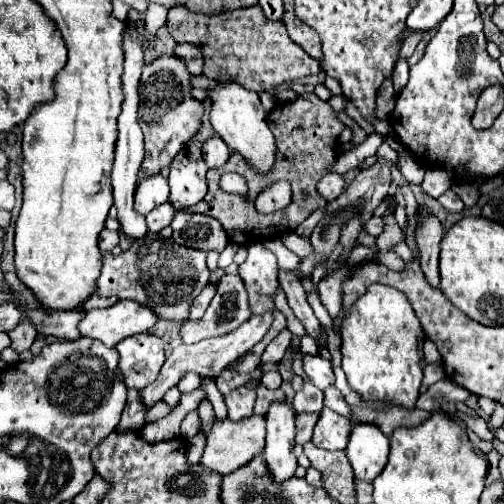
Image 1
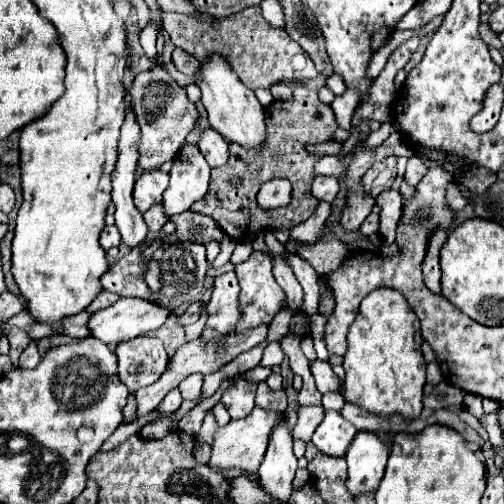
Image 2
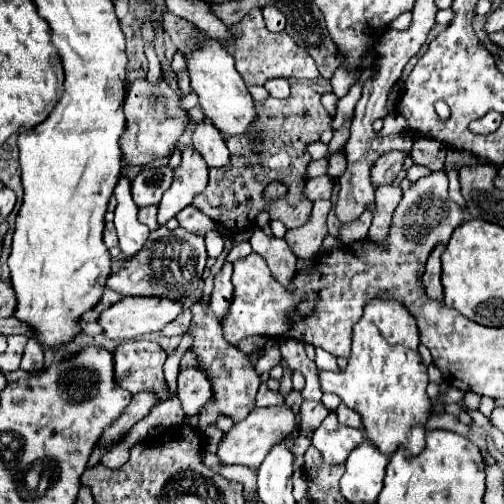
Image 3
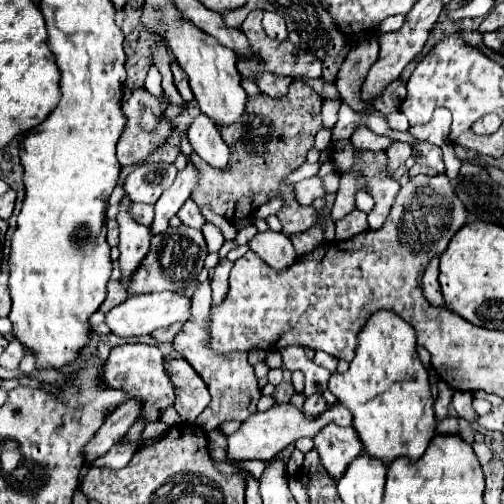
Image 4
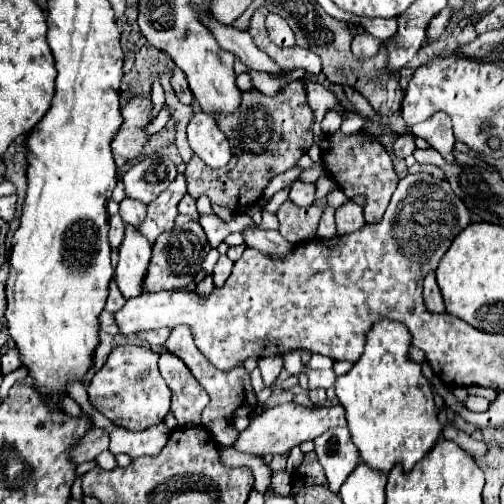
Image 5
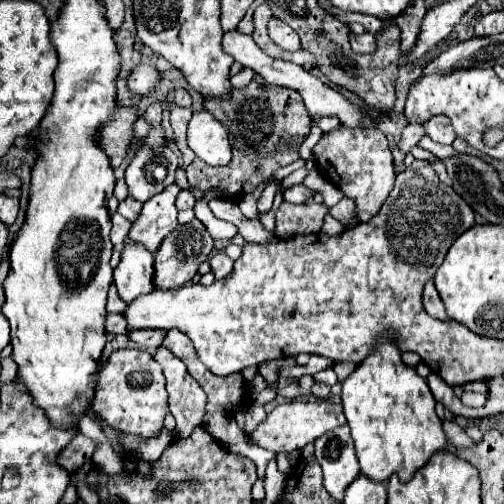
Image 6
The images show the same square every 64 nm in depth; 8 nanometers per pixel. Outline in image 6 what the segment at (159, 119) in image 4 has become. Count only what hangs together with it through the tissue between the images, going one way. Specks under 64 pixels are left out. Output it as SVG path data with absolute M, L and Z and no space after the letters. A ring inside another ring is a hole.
M136 106L118 108L114 112L114 120L108 122L100 132L100 144L104 152L110 156L112 168L118 168L126 154L134 148L134 122L136 122Z

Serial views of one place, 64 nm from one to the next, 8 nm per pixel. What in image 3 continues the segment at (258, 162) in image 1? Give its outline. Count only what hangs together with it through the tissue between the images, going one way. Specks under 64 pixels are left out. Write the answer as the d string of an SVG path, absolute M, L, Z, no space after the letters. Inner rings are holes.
M204 40L196 44L194 52L186 56L188 72L192 80L192 90L200 98L200 108L204 110L206 118L224 134L240 136L252 130L256 122L256 106L254 98L250 96L244 80L238 76L234 68L234 58L222 48L218 40Z

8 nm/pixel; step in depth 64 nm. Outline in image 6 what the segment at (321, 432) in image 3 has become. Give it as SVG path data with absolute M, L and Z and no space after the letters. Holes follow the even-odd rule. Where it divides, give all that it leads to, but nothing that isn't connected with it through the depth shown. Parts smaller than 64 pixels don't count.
M340 426L340 428L334 428L326 434L322 434L314 442L314 446L316 446L314 456L324 472L326 490L336 500L342 500L346 486L360 472L348 426Z

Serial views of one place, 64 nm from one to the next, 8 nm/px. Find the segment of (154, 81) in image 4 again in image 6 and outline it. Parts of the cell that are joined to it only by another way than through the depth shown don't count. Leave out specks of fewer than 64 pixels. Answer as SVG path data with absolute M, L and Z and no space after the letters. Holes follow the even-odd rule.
M156 100L154 104L150 104L150 106L146 108L146 112L144 112L142 118L144 118L146 122L150 122L150 124L154 126L154 130L148 134L146 146L142 146L142 148L136 152L132 164L126 168L126 184L128 184L128 194L130 194L134 200L146 202L146 200L150 200L152 196L160 194L166 186L170 186L170 184L174 182L174 172L176 172L176 166L178 166L178 158L176 158L176 154L174 154L170 148L164 146L166 134L164 134L162 126L160 126L160 122L162 122L162 100ZM156 166L164 166L164 168L166 168L166 176L164 176L164 178L156 178L156 176L154 176Z

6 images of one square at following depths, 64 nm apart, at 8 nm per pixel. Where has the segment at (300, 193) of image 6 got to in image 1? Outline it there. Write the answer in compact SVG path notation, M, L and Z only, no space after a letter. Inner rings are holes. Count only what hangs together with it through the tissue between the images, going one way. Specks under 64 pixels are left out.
M328 174L318 182L318 192L330 202L338 198L344 190L344 176L342 174Z

